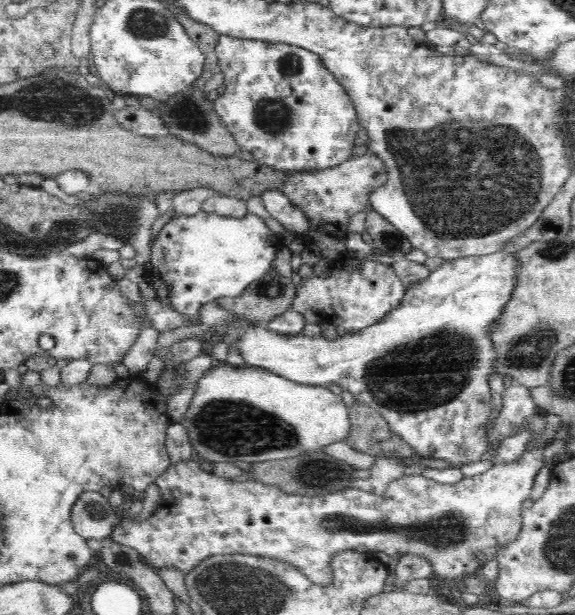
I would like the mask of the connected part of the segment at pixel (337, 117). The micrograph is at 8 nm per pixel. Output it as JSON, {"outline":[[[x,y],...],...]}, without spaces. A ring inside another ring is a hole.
{"outline":[[[220,35],[218,43],[215,47],[215,53],[218,57],[218,67],[223,73],[223,84],[220,90],[219,97],[213,102],[214,110],[217,115],[223,120],[227,129],[239,146],[250,151],[255,157],[255,161],[261,164],[268,165],[277,171],[287,173],[313,172],[316,170],[324,170],[330,167],[335,167],[351,157],[353,151],[355,137],[359,133],[359,122],[357,112],[349,99],[344,87],[336,80],[336,77],[325,67],[319,54],[312,51],[302,49],[280,42],[263,42],[255,39],[240,39],[233,38],[227,35]]]}

